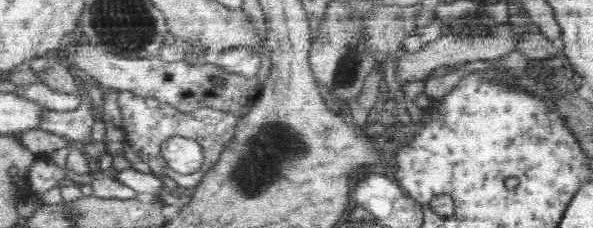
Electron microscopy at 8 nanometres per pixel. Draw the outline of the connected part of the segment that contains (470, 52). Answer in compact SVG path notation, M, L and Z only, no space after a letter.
M508 21L504 24L490 24L488 34L470 37L468 35L454 34L453 32L445 32L430 42L424 44L419 52L413 54L406 53L397 64L397 75L404 81L422 80L425 81L433 70L443 65L456 65L457 63L466 63L470 61L478 61L480 59L499 58L511 51L518 51L522 55L526 55L528 59L548 59L556 57L562 51L562 40L550 39L544 36L542 28L533 22L526 26L514 26Z

